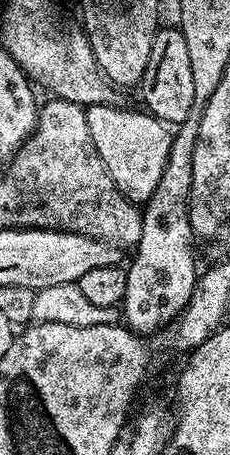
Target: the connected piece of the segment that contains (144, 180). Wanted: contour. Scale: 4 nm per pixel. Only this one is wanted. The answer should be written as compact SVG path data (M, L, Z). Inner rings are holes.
M119 104L86 107L89 136L93 136L93 148L97 148L97 156L101 156L101 164L105 164L115 187L128 200L136 204L147 202L149 196L153 196L153 191L157 189L157 183L161 180L161 172L165 170L165 160L169 158L172 136L172 131L158 118L142 109L139 110L122 110Z

